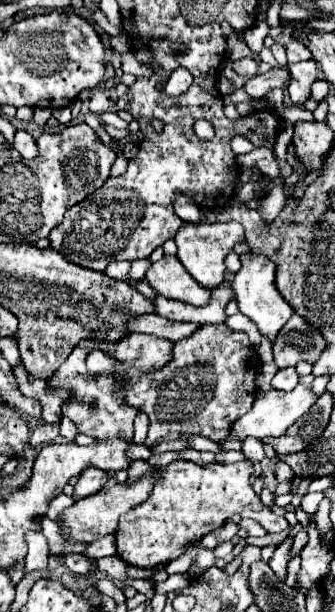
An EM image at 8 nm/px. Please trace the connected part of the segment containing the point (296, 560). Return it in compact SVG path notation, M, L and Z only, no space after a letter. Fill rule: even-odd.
M295 554L287 564L287 573L286 573L286 583L290 587L295 587L297 591L301 591L305 596L307 592L303 591L299 585L297 585L296 574L300 569L301 557L299 554Z

